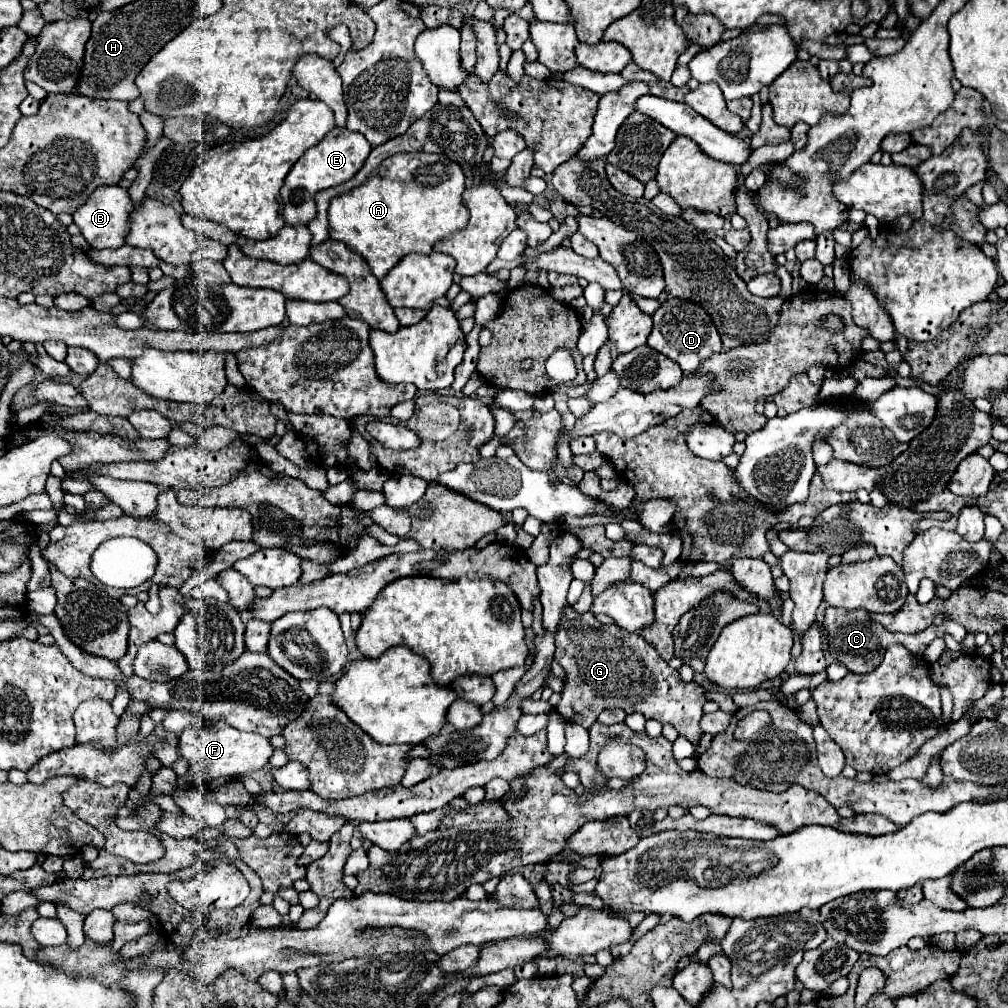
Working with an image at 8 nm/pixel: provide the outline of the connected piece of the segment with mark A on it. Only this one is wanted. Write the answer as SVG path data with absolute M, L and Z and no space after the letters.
M430 153L392 155L378 165L378 175L368 177L362 185L354 187L344 195L330 199L328 207L330 237L344 241L352 251L358 251L362 257L366 257L374 277L382 279L404 255L432 253L432 245L438 239L454 231L460 231L468 223L468 209L462 201L462 193L466 189L464 181L466 177L462 169L444 155L430 155Z

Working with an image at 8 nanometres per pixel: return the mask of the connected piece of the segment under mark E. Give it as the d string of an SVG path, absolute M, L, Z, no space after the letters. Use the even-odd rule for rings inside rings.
M332 129L318 145L310 147L292 167L288 177L284 179L284 185L280 189L282 197L282 215L286 225L308 225L316 217L316 201L314 195L318 191L336 187L348 179L352 179L364 165L366 157L370 155L372 147L362 139L362 135L350 131L350 129Z

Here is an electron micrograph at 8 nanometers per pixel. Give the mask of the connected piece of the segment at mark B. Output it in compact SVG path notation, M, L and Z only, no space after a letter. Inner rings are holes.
M102 185L92 191L88 201L84 205L80 205L72 217L74 217L74 223L78 225L80 233L84 235L84 239L90 243L90 247L118 249L124 245L124 239L128 235L128 221L130 221L132 207L134 207L134 203L126 189L122 189L120 185Z

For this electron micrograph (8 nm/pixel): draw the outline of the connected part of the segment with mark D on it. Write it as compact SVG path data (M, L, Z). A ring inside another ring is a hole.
M668 297L652 315L654 327L648 337L648 345L658 353L670 357L680 365L684 373L694 373L702 361L722 351L722 339L710 319L710 315L694 301Z

